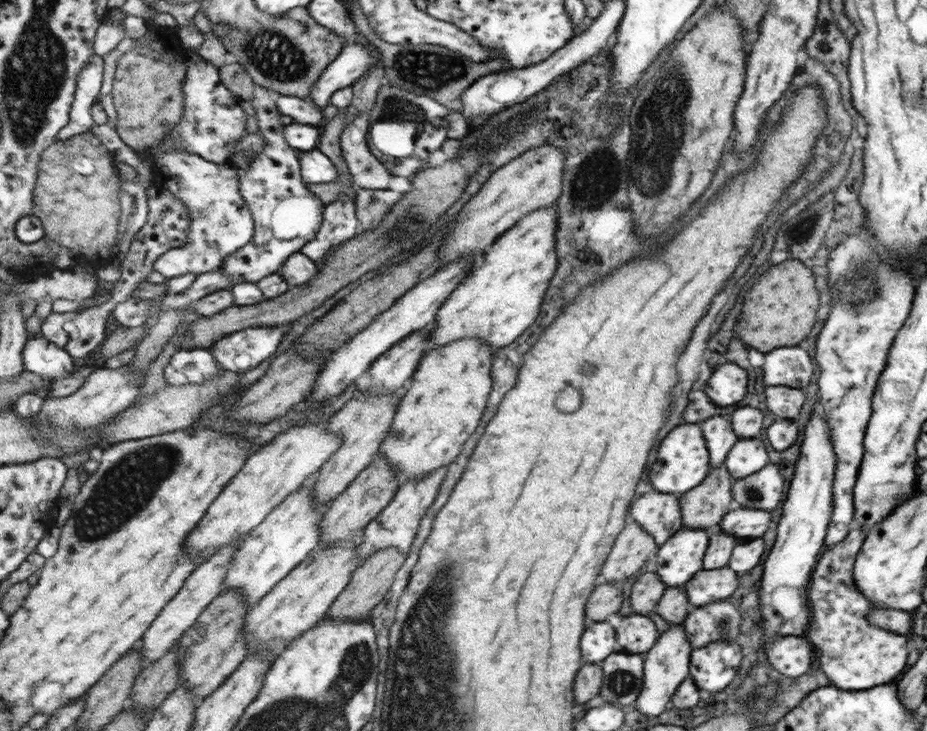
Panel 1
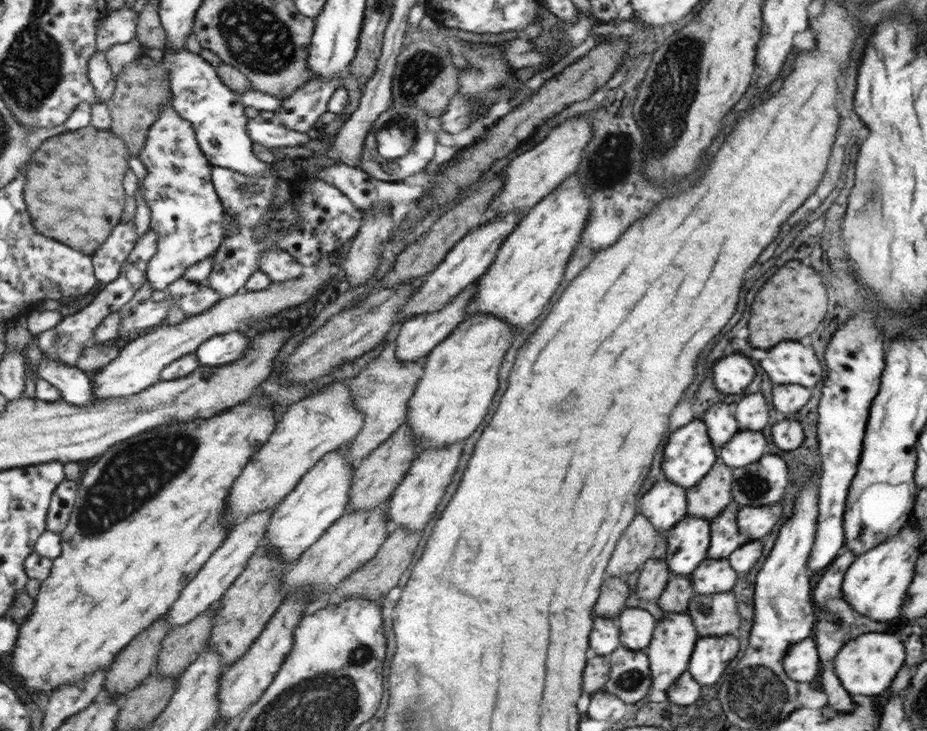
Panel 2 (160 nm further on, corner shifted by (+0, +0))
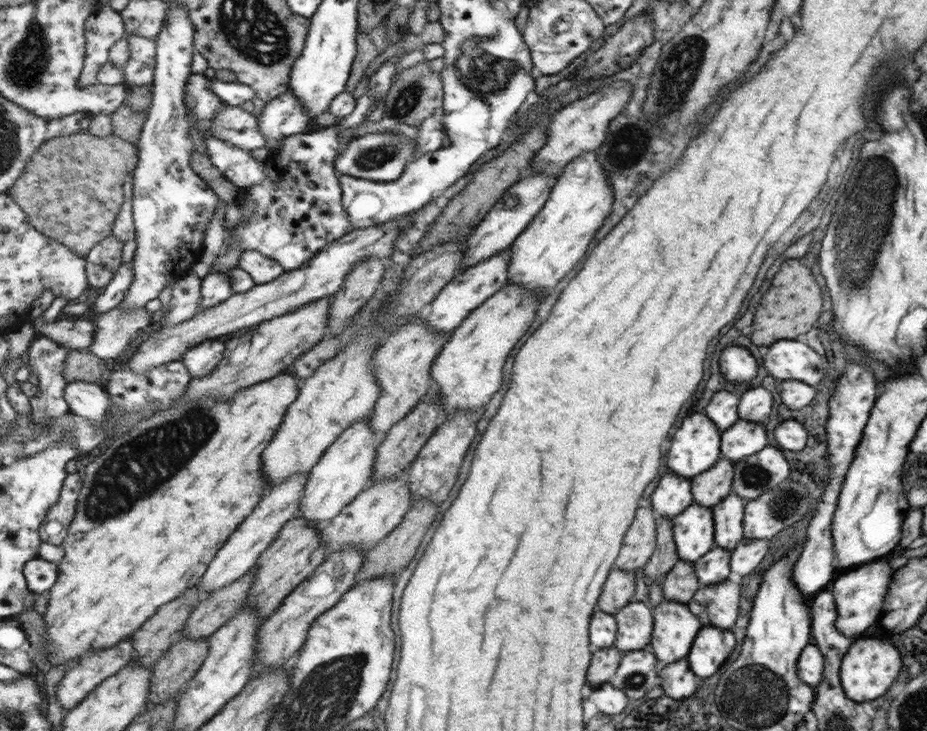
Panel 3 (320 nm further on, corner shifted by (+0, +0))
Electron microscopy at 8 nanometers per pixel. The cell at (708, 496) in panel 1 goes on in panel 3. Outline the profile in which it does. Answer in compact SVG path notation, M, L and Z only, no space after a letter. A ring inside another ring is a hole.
M725 457L717 461L717 468L708 468L705 476L691 479L693 503L712 508L721 503L731 492L735 464Z

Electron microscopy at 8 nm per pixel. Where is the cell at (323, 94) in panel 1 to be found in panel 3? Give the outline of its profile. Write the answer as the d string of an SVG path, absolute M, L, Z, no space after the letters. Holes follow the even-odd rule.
M289 90L264 107L259 116L259 131L267 138L281 141L289 136L303 134L313 118L303 103Z

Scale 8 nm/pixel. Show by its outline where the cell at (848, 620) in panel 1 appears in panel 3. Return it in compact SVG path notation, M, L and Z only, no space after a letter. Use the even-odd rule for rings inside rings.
M857 640L849 646L847 654L841 658L841 668L839 668L839 680L843 694L853 702L861 703L873 700L881 696L891 682L897 678L901 668L899 654L891 644L885 644L881 640Z

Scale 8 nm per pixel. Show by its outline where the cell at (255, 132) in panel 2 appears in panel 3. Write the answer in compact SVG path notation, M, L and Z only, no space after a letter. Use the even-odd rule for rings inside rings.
M223 106L213 118L213 135L234 144L237 148L252 151L267 146L267 137L259 131L259 118L241 106Z

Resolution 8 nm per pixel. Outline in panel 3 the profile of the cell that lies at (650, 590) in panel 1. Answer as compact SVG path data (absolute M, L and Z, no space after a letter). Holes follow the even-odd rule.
M658 516L657 518L657 542L655 554L648 559L642 569L645 576L645 584L661 582L675 564L675 544L671 540L671 522L669 518Z

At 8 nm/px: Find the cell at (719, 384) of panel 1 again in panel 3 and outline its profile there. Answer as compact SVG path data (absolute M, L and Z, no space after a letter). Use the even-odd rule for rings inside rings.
M729 346L721 350L719 356L719 372L729 382L745 382L751 380L757 372L753 356L741 346Z

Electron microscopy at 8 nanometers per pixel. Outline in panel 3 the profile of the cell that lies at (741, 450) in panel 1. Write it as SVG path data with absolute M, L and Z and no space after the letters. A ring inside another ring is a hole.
M740 420L727 431L721 431L721 454L733 463L759 452L767 445L764 424Z

